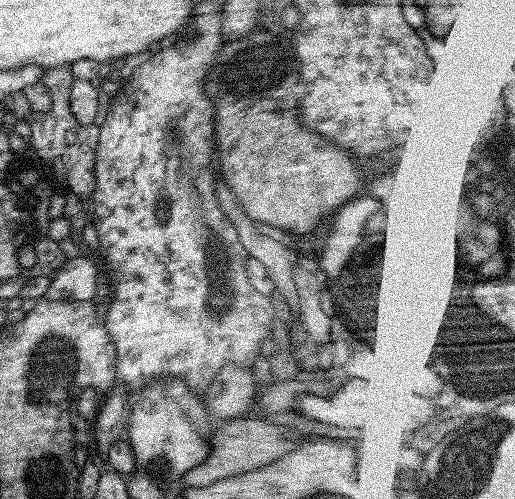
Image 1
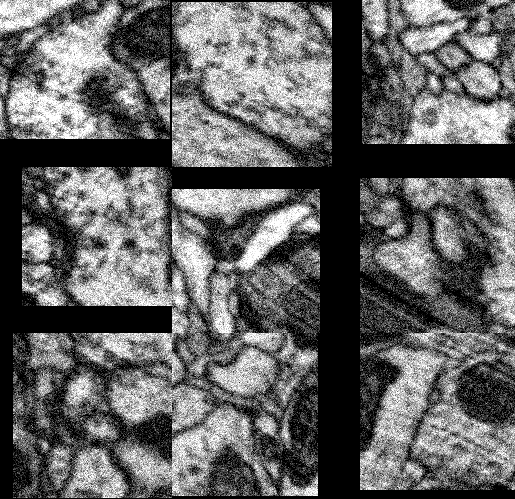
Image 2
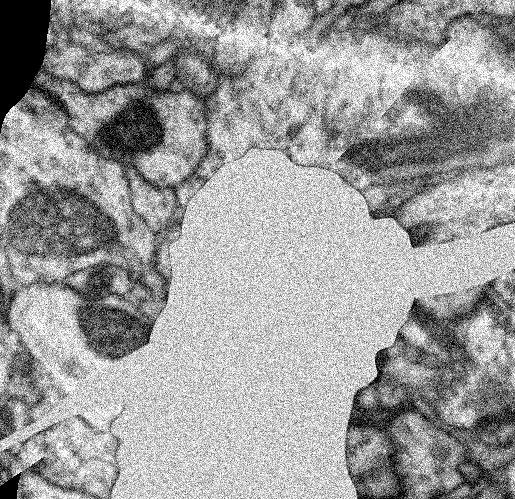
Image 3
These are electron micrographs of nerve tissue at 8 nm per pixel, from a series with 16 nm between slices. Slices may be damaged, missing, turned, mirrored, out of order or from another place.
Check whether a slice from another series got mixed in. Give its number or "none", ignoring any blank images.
none

